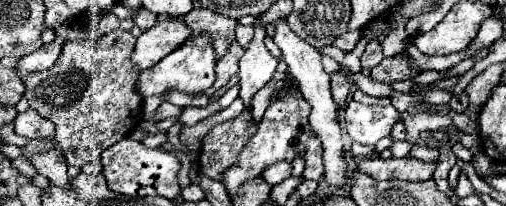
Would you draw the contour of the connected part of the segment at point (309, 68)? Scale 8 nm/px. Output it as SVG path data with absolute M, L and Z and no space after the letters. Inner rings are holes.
M275 22L277 34L273 38L273 42L281 48L283 60L289 66L289 74L297 80L299 92L303 94L303 98L307 100L307 104L311 106L311 114L309 114L309 124L315 132L315 136L321 140L321 150L323 150L323 178L325 184L331 188L343 188L347 184L347 180L343 180L347 176L347 162L345 162L345 148L343 148L343 138L341 138L341 124L339 124L339 114L337 114L337 104L333 102L331 96L331 76L327 76L327 72L323 70L321 64L321 54L319 50L311 48L305 40L299 40L299 36L295 36L287 22Z

